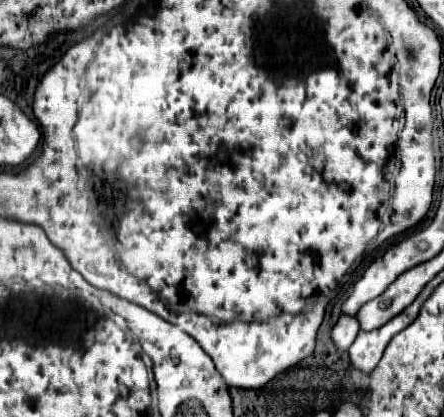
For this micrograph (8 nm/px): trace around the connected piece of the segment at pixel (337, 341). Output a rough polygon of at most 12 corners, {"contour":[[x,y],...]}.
{"contour":[[341,316],[331,330],[337,350],[347,350],[359,332],[353,316]]}

